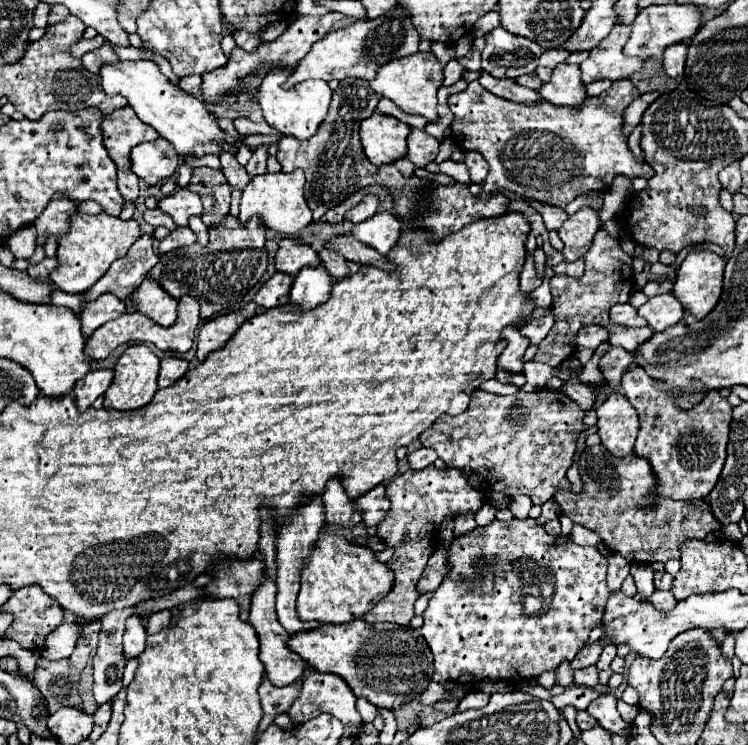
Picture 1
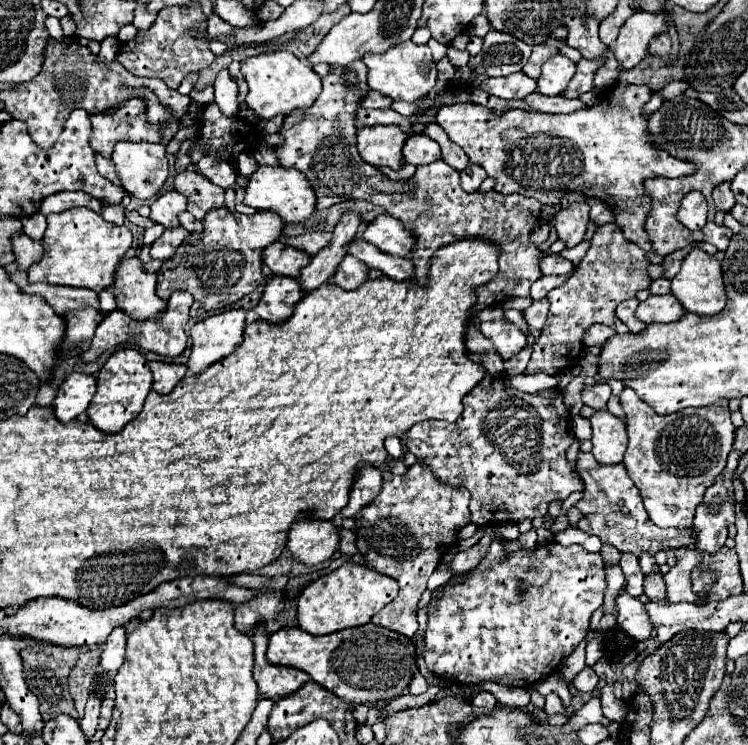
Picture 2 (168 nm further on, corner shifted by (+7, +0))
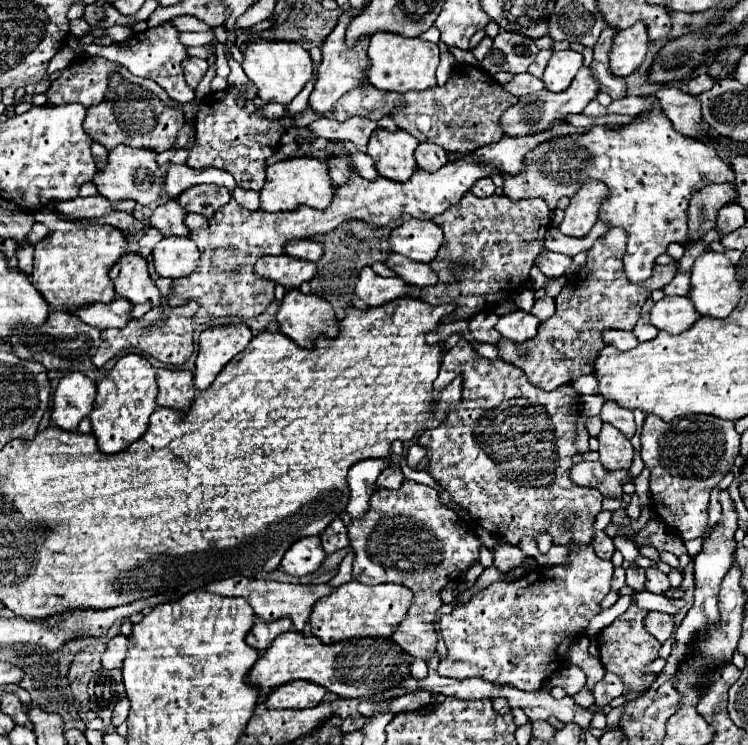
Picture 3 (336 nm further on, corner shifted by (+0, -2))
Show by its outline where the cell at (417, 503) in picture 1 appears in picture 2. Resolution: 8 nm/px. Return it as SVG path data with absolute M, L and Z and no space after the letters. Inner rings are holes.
M420 462L412 464L404 476L394 476L384 472L382 492L374 502L362 508L360 518L356 518L358 530L358 550L368 558L366 566L380 574L396 578L400 584L400 594L394 602L386 604L372 622L390 630L396 630L412 638L418 630L416 608L426 582L436 570L442 554L454 544L456 530L470 522L470 492L462 486L446 486L434 478L434 472Z

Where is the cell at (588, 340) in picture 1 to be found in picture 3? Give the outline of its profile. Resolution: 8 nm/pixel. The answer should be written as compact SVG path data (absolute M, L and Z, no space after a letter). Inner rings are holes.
M605 330L603 340L605 344L615 346L617 350L631 350L639 344L639 340L631 332L623 332L623 330Z

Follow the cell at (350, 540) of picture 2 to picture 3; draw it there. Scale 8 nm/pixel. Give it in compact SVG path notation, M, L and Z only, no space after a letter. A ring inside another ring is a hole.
M335 518L321 534L321 544L326 553L334 553L341 548L349 548L349 538L347 538L347 528L341 522L341 518Z

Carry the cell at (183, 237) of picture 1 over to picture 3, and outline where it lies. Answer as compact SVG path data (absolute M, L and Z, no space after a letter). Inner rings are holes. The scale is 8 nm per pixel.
M169 236L153 248L153 266L163 278L189 276L197 268L197 260L199 250L189 236Z

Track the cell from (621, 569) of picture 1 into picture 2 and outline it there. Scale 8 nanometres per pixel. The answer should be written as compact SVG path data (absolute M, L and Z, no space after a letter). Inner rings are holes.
M604 544L602 550L600 550L600 554L602 554L606 566L616 566L616 564L620 562L620 552L618 552L618 548L614 548L614 546L610 546L610 544Z

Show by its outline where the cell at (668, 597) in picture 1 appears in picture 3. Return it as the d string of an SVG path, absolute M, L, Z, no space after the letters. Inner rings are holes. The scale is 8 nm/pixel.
M647 568L645 570L645 576L647 576L647 590L649 592L653 592L653 594L663 594L663 592L667 592L669 590L669 578L667 578L667 574L663 574L659 568Z

